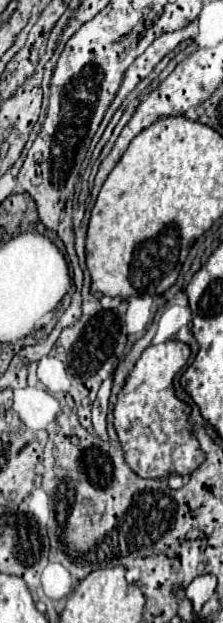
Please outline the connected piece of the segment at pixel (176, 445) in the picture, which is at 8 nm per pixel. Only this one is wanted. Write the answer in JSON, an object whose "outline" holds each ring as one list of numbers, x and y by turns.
{"outline":[[166,340,148,346,118,394,114,428,126,464,140,478,164,480,170,474,188,478,206,460,206,454,188,424,192,408,182,402,174,390,174,376,184,368,188,358,190,346,180,340]]}

